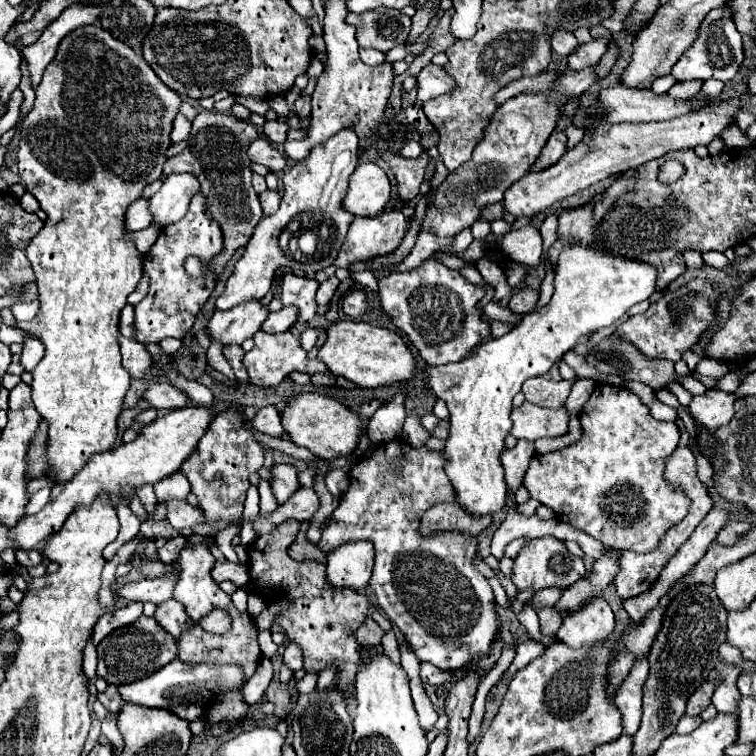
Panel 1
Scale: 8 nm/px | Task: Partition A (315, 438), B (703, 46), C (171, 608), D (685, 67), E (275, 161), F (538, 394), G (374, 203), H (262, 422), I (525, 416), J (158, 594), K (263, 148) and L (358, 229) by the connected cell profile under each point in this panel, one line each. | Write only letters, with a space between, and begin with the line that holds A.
A
B D
C
E K
F
G
H
I
J
L

